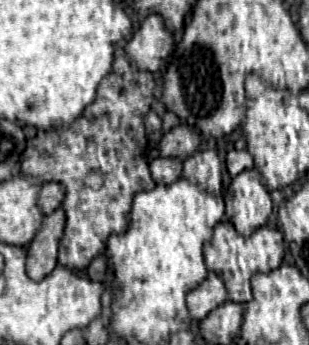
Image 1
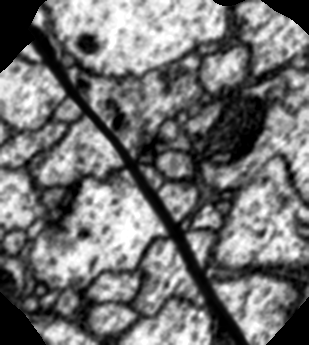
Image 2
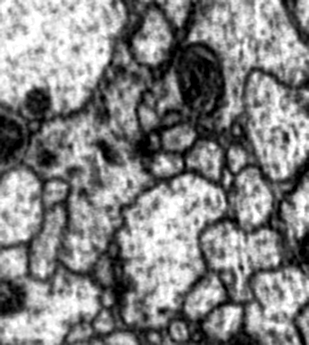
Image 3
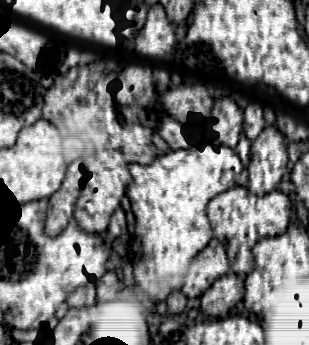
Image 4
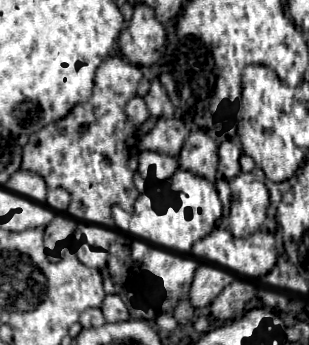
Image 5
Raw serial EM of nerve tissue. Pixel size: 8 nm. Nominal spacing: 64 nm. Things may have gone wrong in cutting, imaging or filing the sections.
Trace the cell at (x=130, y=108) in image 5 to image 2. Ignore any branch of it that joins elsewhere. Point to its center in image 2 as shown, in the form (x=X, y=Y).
(x=169, y=131)

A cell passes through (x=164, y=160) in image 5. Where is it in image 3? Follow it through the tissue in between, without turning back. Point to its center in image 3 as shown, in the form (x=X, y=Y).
(x=165, y=166)

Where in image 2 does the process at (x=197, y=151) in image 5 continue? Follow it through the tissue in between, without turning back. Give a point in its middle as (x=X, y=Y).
(x=179, y=199)

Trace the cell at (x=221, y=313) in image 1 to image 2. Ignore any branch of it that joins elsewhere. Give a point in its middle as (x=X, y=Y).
(x=104, y=321)

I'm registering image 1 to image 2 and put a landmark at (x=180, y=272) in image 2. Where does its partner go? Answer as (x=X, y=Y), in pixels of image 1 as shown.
(x=241, y=251)

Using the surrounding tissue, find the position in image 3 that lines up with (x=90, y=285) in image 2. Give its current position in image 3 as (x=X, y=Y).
(x=186, y=311)

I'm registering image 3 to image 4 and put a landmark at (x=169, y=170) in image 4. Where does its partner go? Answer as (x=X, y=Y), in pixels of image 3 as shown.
(x=157, y=201)

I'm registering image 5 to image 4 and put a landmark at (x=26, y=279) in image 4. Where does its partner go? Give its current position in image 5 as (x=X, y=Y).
(x=35, y=306)

